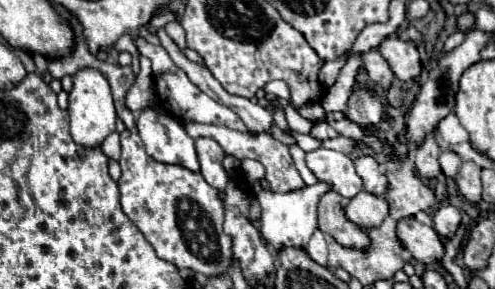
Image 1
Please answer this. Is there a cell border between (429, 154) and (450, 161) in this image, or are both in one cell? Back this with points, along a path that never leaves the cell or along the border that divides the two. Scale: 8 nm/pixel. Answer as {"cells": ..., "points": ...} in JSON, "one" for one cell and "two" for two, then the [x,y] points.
{"cells":"two","points":[[442,152],[439,155],[439,163],[442,169],[443,177]]}

